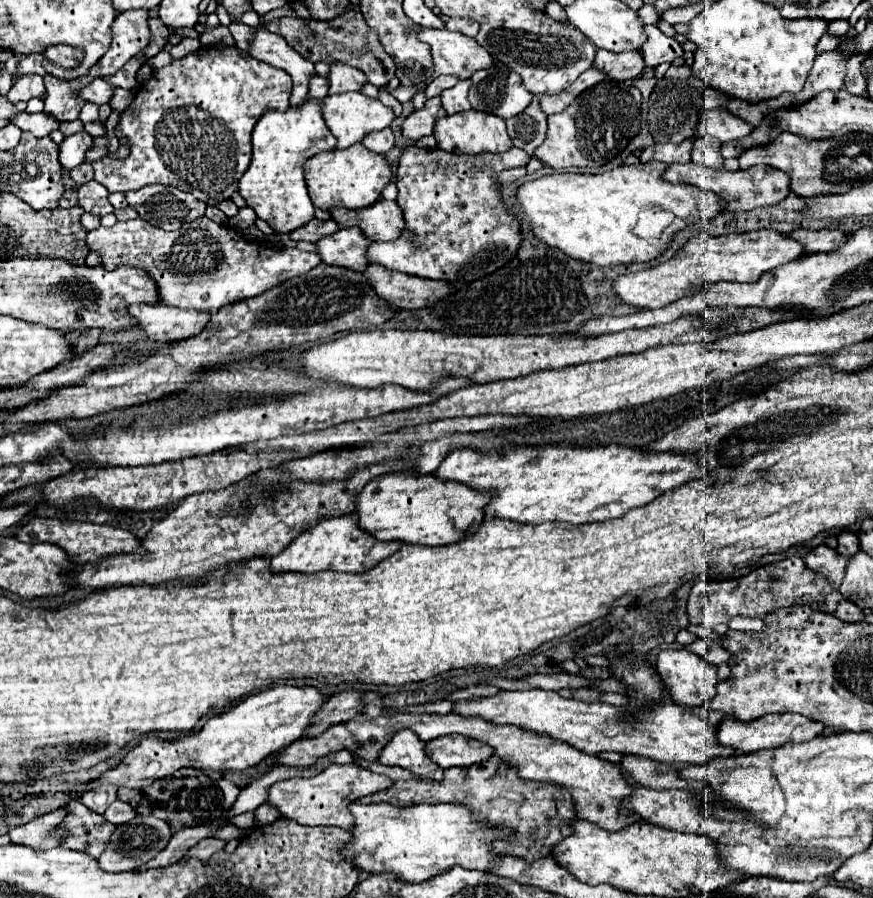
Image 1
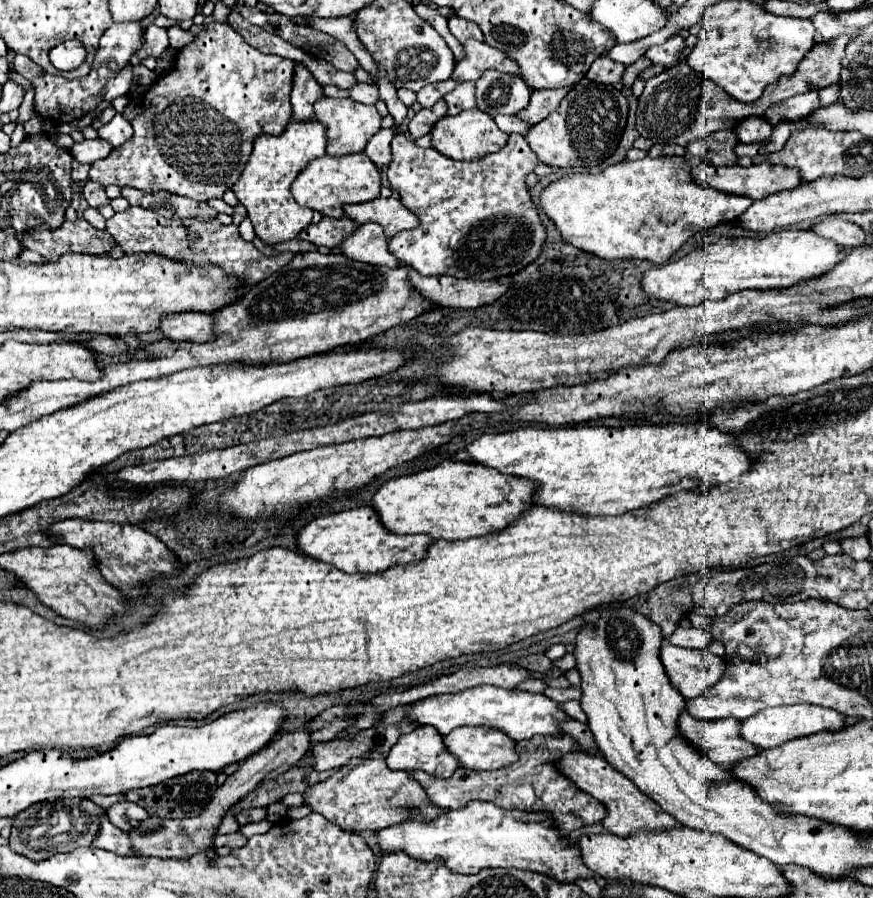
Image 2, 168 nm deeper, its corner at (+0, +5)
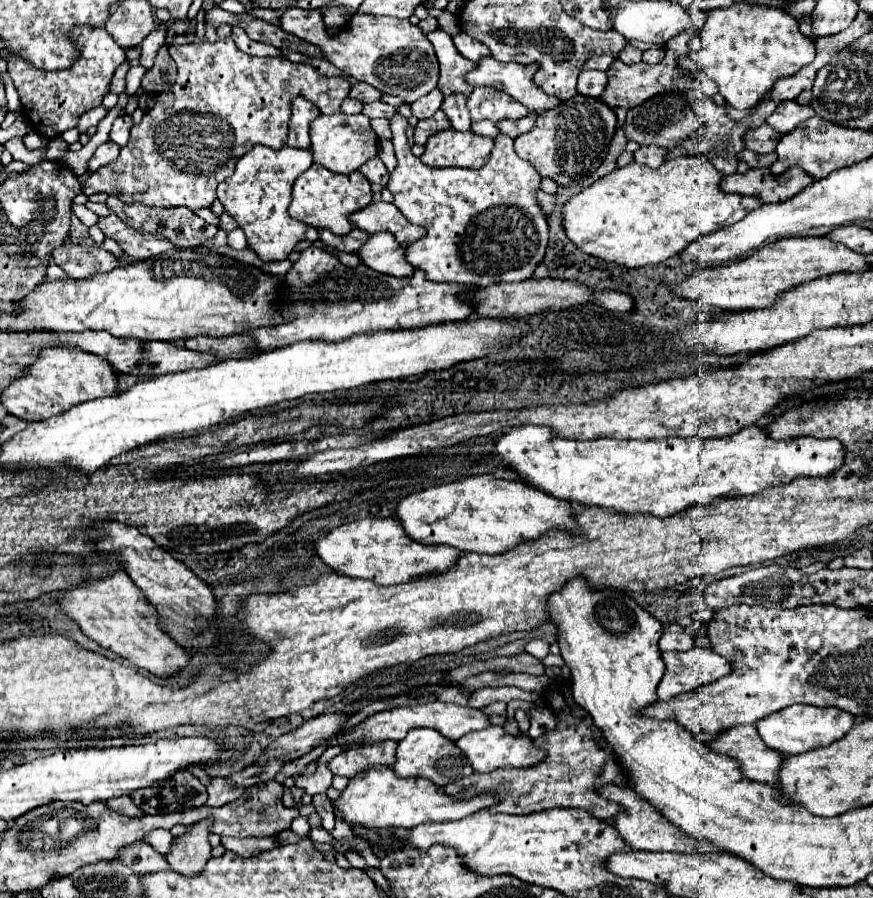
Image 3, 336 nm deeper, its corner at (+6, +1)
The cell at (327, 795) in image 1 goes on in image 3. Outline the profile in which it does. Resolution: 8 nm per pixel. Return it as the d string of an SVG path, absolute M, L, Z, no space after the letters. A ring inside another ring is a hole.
M372 766L366 772L358 774L350 780L348 788L342 790L336 806L344 814L344 820L354 826L368 826L368 828L386 828L386 826L400 826L412 828L426 822L446 822L446 820L460 820L466 818L482 808L496 804L498 798L494 794L480 794L476 798L448 798L440 786L428 782L428 778L400 778L394 774L390 766Z

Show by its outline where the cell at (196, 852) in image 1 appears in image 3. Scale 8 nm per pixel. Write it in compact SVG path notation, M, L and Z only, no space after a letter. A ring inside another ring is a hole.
M222 838L222 846L230 852L240 854L240 856L256 856L256 854L270 850L270 848L276 848L280 844L274 838L244 838L244 840Z

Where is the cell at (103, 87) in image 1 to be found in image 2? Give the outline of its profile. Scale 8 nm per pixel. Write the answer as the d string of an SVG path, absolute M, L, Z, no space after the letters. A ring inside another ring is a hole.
M128 64L126 68L122 68L122 70L118 72L118 76L114 76L114 80L106 82L106 86L104 86L104 100L112 102L112 100L118 98L118 96L126 96L128 90L130 90L132 78L134 78L132 66Z

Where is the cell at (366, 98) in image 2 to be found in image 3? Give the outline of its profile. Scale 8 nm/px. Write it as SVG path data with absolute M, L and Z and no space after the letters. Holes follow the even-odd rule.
M372 102L372 104L364 104L362 114L368 118L392 118L392 114L396 114L396 108L386 102Z

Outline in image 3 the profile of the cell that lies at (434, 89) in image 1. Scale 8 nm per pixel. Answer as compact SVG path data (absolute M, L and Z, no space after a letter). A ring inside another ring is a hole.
M434 88L428 96L422 96L422 98L418 98L414 104L410 104L412 114L414 114L418 120L428 120L428 118L432 118L432 114L442 106L442 100L444 100L442 92L440 92L438 88Z

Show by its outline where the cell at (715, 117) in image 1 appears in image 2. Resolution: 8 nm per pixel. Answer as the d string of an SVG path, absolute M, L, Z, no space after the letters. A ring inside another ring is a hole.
M750 116L732 126L740 142L766 142L770 138L772 126L762 116Z

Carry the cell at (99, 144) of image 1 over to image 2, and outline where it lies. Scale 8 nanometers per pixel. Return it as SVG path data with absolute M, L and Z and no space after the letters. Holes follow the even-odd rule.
M116 114L108 124L104 124L98 130L98 136L104 138L106 142L110 142L112 148L118 148L132 136L132 126L128 120L122 118L122 114Z

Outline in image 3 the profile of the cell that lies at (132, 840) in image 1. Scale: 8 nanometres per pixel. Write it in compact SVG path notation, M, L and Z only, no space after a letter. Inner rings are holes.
M198 822L194 826L190 826L190 832L182 838L174 840L172 852L166 856L168 864L172 870L176 870L178 874L190 876L190 874L200 874L200 870L204 870L210 854L210 844L208 844L208 834L210 834L210 822Z

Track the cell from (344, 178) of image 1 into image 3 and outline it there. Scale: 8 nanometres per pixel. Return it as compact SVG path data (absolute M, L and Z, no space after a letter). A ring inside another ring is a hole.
M312 164L294 182L288 214L300 222L306 222L308 226L326 228L336 236L346 236L354 228L352 222L348 220L348 216L366 208L370 202L372 202L370 182L362 174L354 172L348 176L342 176L342 174L332 174L330 170L326 170L320 164Z

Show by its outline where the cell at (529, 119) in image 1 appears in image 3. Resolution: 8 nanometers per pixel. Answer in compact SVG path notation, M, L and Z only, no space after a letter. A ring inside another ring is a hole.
M490 120L474 122L474 124L472 124L472 132L474 132L474 134L478 134L478 136L490 136L490 138L496 138L496 136L498 136L496 124L494 124L494 122L490 122Z

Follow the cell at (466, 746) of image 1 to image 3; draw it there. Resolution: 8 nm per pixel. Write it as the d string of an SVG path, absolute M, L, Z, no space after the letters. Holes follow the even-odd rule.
M488 726L484 730L470 732L470 734L462 736L460 740L456 740L456 746L468 756L468 760L472 762L472 768L476 772L492 772L496 768L528 768L546 758L544 750L536 748L528 734L512 736L512 734L504 732L502 726Z

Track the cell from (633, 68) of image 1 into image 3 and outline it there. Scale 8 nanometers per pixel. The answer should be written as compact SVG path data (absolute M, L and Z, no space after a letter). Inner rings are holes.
M584 70L578 78L578 92L582 96L590 96L590 98L598 98L604 88L608 84L608 78L606 78L606 72L598 72L598 70Z

